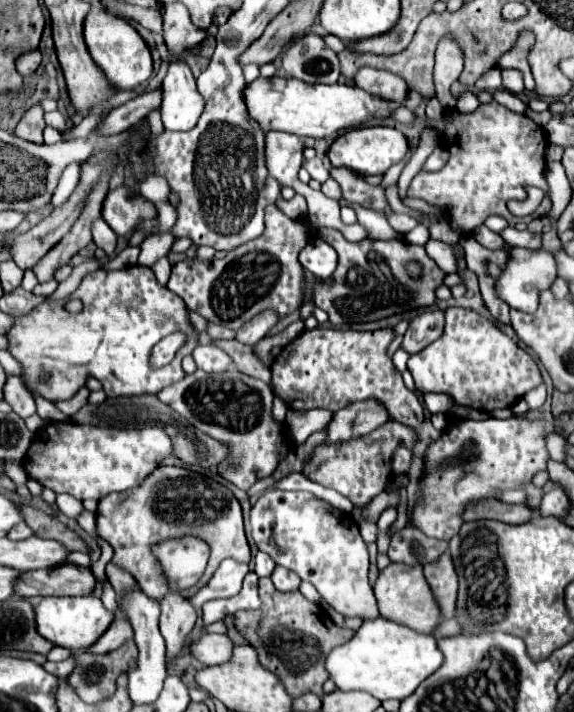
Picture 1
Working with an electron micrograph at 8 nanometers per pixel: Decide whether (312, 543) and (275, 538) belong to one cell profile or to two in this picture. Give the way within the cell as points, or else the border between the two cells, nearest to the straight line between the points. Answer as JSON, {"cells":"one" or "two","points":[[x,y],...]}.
{"cells":"one","points":[[299,535]]}

